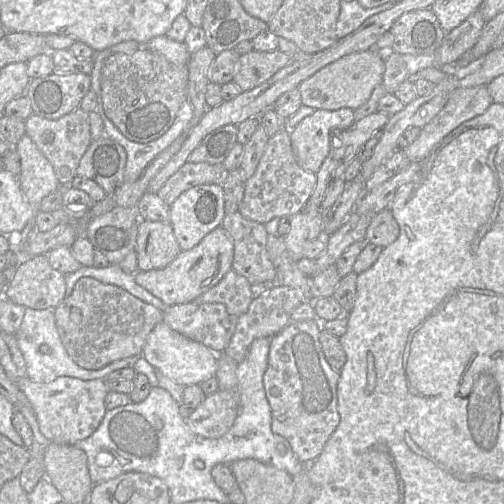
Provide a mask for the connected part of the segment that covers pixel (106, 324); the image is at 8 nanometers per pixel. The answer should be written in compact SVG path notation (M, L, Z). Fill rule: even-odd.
M85 277L77 281L72 293L54 309L61 342L72 360L87 370L98 370L124 358L141 356L146 339L153 328L163 321L163 312L133 296L125 289Z

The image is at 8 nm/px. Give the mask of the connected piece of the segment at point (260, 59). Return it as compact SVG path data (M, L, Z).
M279 50L256 51L240 56L238 68L234 75L235 82L243 92L251 90L291 62L292 55Z

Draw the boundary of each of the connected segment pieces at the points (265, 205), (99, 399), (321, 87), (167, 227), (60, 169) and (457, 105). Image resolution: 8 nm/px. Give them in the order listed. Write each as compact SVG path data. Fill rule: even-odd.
M287 127L270 137L255 173L247 180L239 208L241 215L262 224L275 217L290 217L302 211L317 183L317 174L306 171L296 161Z
M24 376L14 381L27 397L41 433L50 442L75 445L88 438L99 427L107 411L105 398L109 391L107 381L103 379L85 381L62 376L51 382L38 383Z
M376 48L345 55L299 84L302 104L315 109L350 108L355 110L370 99L377 85L383 83L384 72L385 55Z
M140 220L136 241L139 271L162 269L181 252L171 224Z
M76 108L53 120L33 113L25 120L25 129L25 133L52 164L60 186L69 186L76 176L76 170L83 154L92 142L89 114L80 108Z
M487 85L452 90L446 105L422 128L416 140L403 149L404 154L411 163L422 161L454 129L483 114L492 103Z

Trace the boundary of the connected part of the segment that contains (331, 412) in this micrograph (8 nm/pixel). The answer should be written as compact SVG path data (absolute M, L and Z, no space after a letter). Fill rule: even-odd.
M317 320L290 322L270 339L268 366L263 375L271 410L273 433L285 438L304 464L313 462L340 423L337 401L339 373L326 361L319 341L322 323Z

